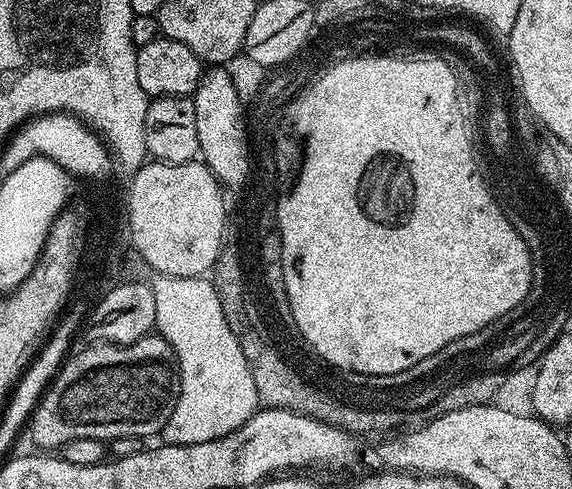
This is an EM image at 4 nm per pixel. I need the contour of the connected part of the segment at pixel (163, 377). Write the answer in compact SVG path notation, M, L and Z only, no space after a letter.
M149 335L138 339L129 345L105 345L103 343L92 343L87 346L81 353L73 352L71 356L61 365L59 372L47 389L44 390L39 404L33 410L30 418L30 429L32 427L32 441L36 445L41 445L41 450L56 451L63 447L66 443L70 443L74 439L98 439L105 443L112 442L116 437L138 437L148 439L151 433L159 434L163 430L164 425L170 419L170 415L174 411L174 407L178 403L178 395L180 394L180 383L178 380L178 370L175 366L176 352L170 347L170 343L159 335Z

